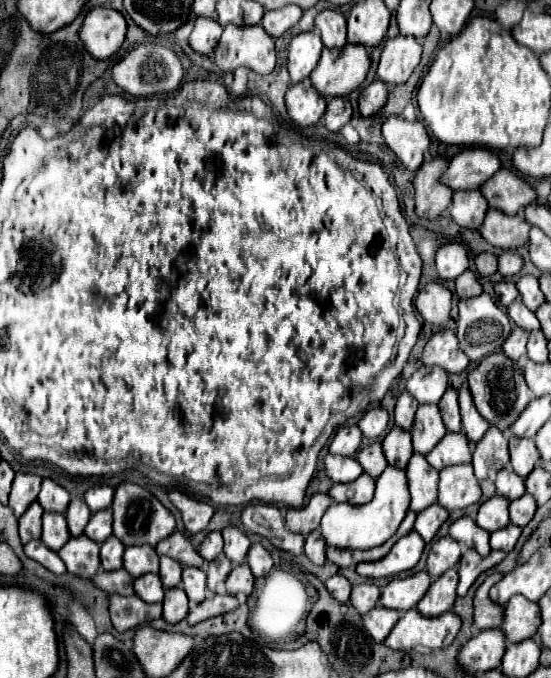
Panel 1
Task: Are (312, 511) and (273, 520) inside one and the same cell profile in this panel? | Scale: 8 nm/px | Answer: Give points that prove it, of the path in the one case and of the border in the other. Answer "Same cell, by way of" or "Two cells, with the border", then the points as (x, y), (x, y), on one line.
Two cells, with the border (285, 512), (284, 517), (287, 528), (290, 528), (293, 532), (300, 532), (301, 534), (304, 534), (306, 537)

